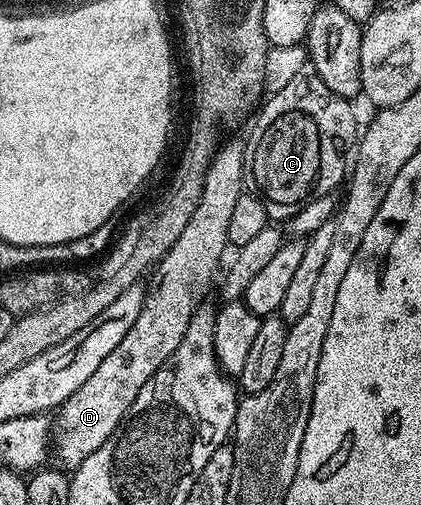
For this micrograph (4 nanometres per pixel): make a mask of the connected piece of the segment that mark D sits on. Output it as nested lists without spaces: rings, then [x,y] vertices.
[[[223,141],[210,161],[208,172],[204,176],[204,192],[200,192],[200,204],[188,220],[188,228],[180,232],[180,240],[172,244],[153,271],[154,287],[145,291],[140,316],[136,324],[128,328],[128,333],[104,360],[100,368],[68,396],[63,406],[59,406],[52,418],[52,454],[58,457],[67,471],[78,469],[96,448],[100,448],[116,432],[124,416],[132,408],[140,388],[180,348],[184,332],[198,309],[206,289],[214,282],[214,273],[222,262],[222,253],[228,250],[226,233],[236,200],[244,193],[244,171],[248,166],[248,150],[238,142]]]

